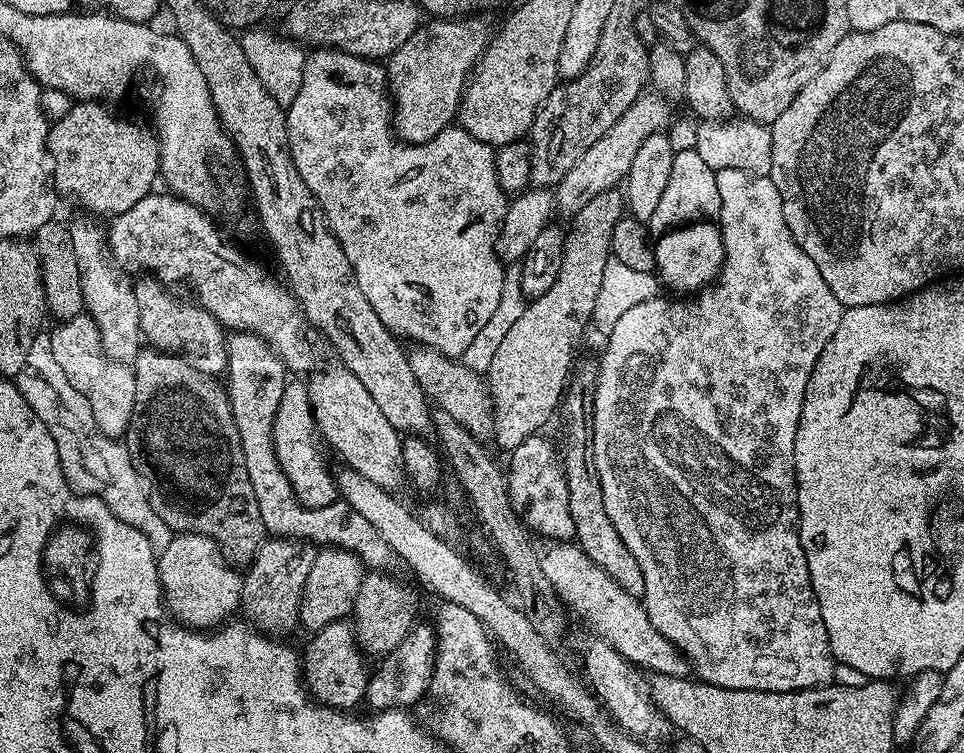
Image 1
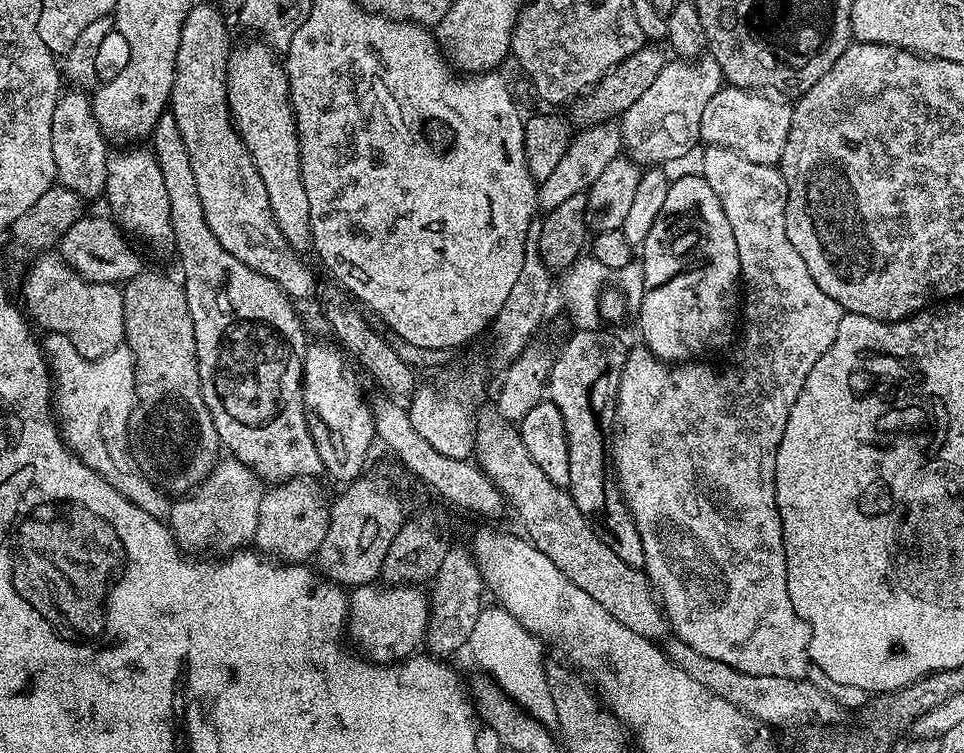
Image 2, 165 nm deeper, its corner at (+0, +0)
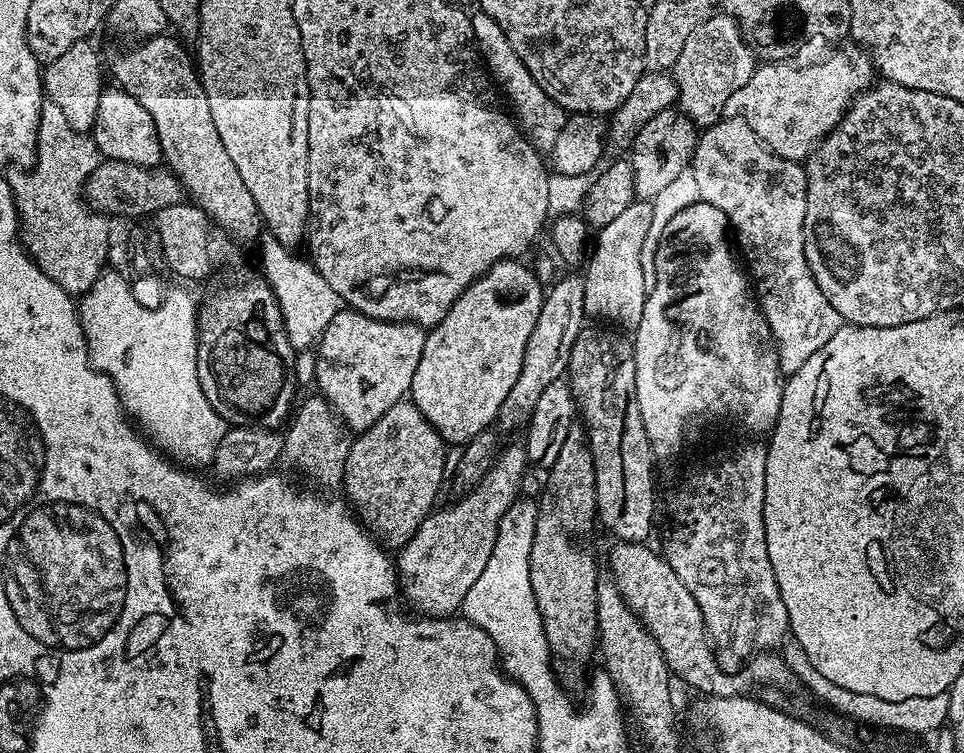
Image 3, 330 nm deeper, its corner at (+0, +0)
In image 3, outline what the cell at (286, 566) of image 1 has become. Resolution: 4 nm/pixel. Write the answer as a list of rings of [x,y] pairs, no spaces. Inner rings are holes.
[[[313,394],[309,400],[304,400],[301,404],[299,401],[287,428],[288,432],[283,433],[283,463],[293,464],[298,471],[305,472],[310,479],[317,480],[320,484],[339,485],[343,471],[346,470],[346,460],[350,454],[352,440],[350,430],[344,425],[335,408],[323,396]]]

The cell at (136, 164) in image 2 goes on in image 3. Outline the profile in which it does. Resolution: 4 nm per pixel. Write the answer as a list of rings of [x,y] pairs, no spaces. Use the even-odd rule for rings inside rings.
[[[108,86],[101,91],[98,114],[94,118],[90,135],[105,160],[130,162],[143,168],[154,168],[161,163],[158,130],[154,130],[154,118],[150,118],[150,113],[139,104],[138,98],[130,98],[130,94],[126,94],[119,86]]]

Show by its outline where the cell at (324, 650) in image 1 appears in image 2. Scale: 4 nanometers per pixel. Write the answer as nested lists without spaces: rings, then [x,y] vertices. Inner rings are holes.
[[[380,582],[358,585],[351,589],[348,597],[346,636],[375,664],[399,664],[421,651],[428,635],[429,611],[430,596],[423,587],[411,584],[385,586]]]

